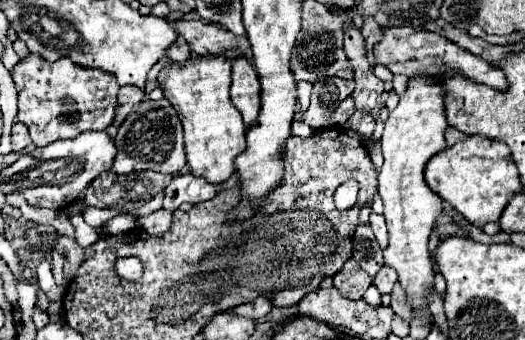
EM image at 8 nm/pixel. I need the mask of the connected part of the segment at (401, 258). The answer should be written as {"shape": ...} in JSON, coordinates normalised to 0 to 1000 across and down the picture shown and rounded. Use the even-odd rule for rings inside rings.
{"shape":[[[789,226],[777,244],[773,274],[731,374],[728,450],[731,485],[720,521],[720,562],[731,591],[731,638],[739,662],[739,726],[731,732],[735,779],[750,785],[758,826],[773,856],[777,897],[789,926],[811,926],[815,862],[827,850],[827,785],[815,738],[815,697],[830,662],[830,644],[846,626],[846,591],[811,544],[808,479],[823,450],[850,438],[846,379],[853,374],[846,332],[846,262],[819,232]]]}

